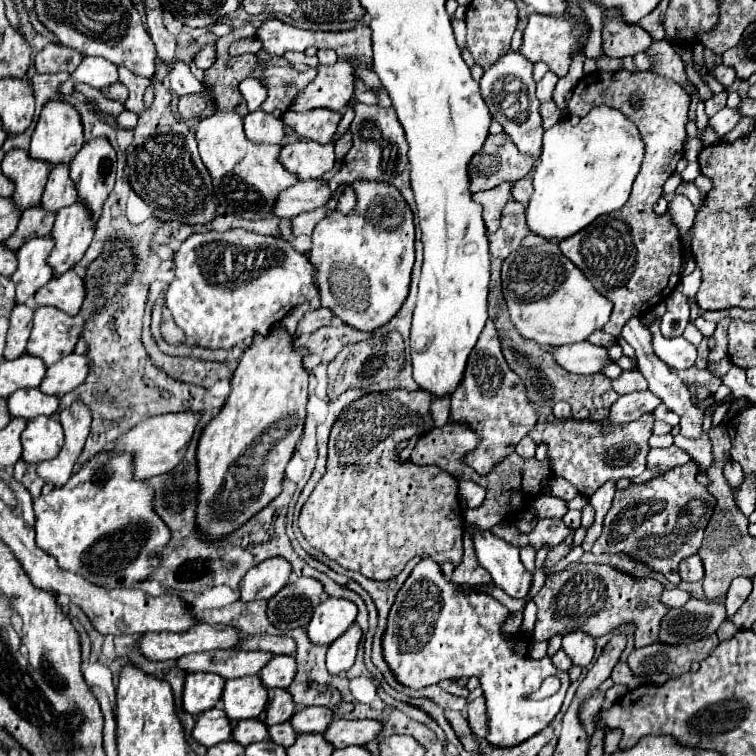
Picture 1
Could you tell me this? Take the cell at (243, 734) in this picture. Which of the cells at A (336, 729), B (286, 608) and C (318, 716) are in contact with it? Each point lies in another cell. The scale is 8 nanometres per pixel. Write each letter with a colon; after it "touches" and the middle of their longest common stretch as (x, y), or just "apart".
A: apart
B: apart
C: apart

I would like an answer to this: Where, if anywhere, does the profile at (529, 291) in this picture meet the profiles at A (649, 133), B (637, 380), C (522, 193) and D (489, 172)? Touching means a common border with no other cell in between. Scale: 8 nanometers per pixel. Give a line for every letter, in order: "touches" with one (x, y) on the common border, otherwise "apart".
A: touches (590, 283)
B: apart
C: apart
D: apart

